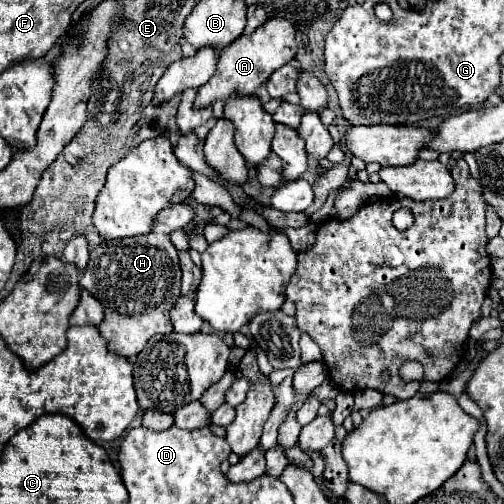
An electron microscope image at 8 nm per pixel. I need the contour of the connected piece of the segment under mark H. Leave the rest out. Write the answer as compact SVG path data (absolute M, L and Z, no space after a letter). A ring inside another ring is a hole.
M184 202L170 206L170 208L164 208L154 218L154 226L148 234L140 234L140 236L132 236L132 238L120 238L120 240L106 240L90 252L90 262L84 270L80 286L86 288L92 296L96 296L102 302L104 320L98 326L98 330L108 340L112 350L116 350L116 354L136 356L146 346L150 336L172 332L170 308L174 306L176 298L180 296L180 276L182 274L180 274L180 262L178 262L176 248L170 242L170 232L176 230L176 228L184 228L186 218L188 218L188 222L192 222L192 216L194 216L192 208Z

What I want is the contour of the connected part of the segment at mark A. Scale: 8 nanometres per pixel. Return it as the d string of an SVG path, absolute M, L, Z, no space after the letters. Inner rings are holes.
M284 16L268 18L252 34L242 34L230 46L220 50L220 60L218 60L218 68L216 68L214 76L204 86L198 88L196 108L204 108L208 104L214 104L216 100L228 100L236 92L254 94L260 86L264 86L264 82L268 80L268 74L272 74L272 70L278 70L280 66L288 64L296 56L296 50L298 50L296 26Z

